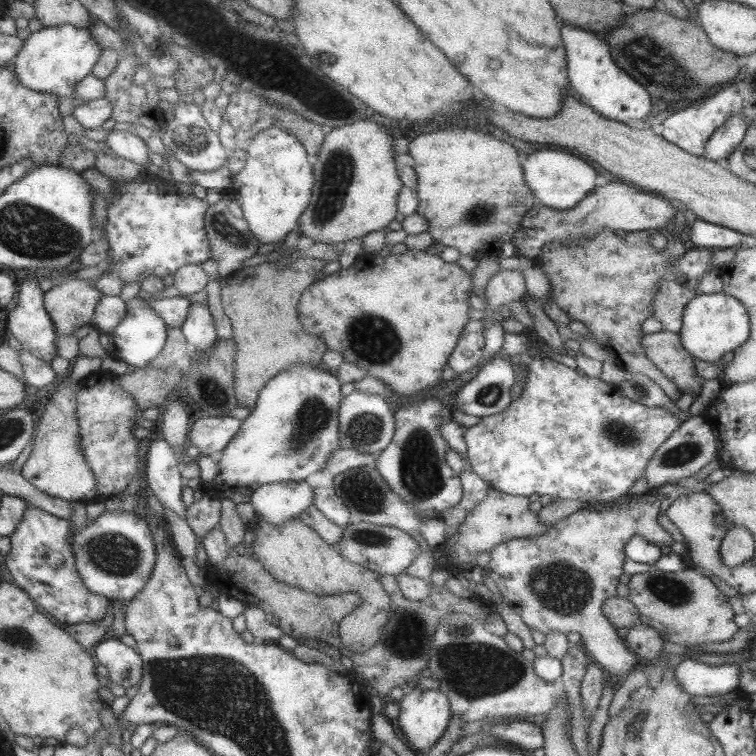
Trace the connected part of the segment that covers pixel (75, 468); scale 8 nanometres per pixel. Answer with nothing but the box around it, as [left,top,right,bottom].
[20,374,98,501]

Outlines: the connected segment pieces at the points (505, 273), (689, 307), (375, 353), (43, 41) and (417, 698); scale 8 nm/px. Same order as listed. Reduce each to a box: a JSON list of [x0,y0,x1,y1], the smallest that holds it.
[[483,268,527,313],[679,291,751,378],[298,249,472,398],[11,24,102,99],[398,689,452,754]]

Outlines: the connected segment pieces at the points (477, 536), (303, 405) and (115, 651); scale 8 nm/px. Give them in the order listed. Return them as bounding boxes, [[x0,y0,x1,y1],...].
[[445,488,550,567],[207,364,344,498],[96,636,142,691]]

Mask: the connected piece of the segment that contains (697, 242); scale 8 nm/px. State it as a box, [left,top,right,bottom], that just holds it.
[690,218,748,250]

